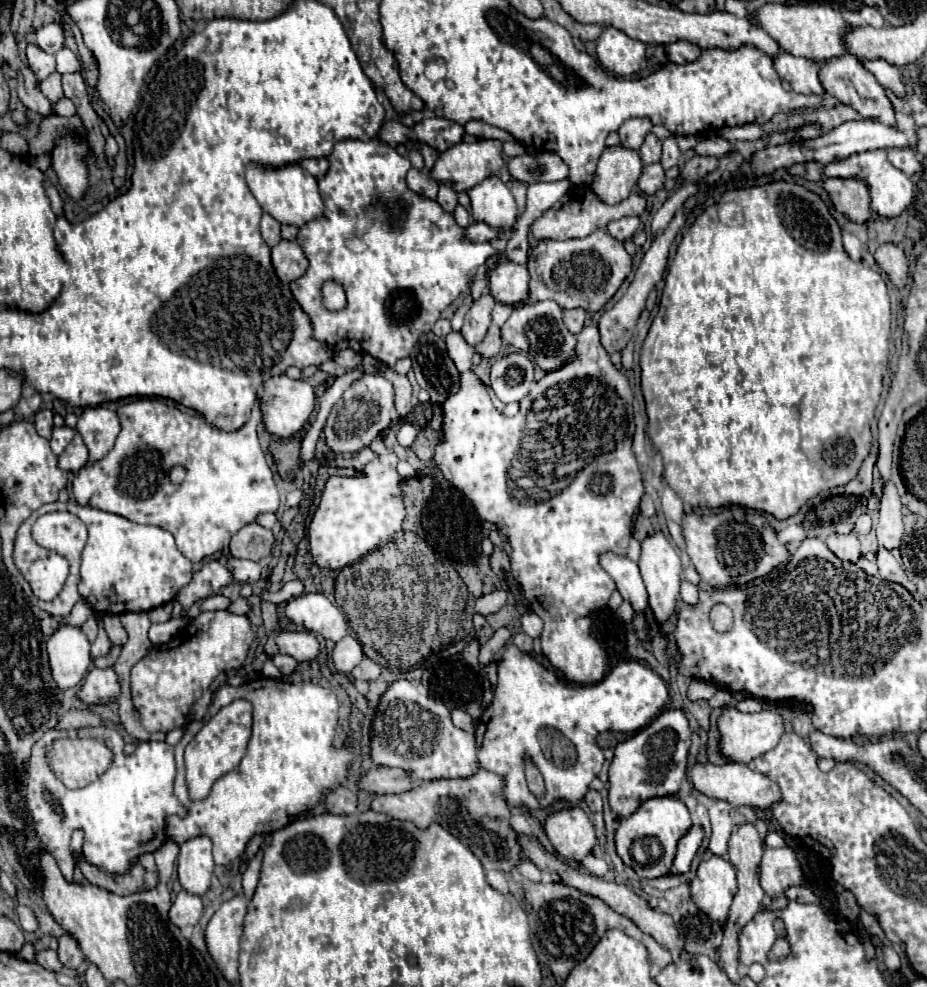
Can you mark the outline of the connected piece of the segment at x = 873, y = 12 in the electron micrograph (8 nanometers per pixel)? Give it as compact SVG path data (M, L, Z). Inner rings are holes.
M864 6L864 8L860 10L860 16L862 16L862 20L864 20L866 24L870 24L870 26L874 26L874 28L884 26L884 18L882 18L880 12L878 12L876 8L872 8L872 6Z

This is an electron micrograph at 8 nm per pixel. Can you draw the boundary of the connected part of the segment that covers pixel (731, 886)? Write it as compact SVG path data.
M706 854L696 877L690 882L691 898L710 918L724 922L732 906L736 884L736 868L730 860L716 854Z

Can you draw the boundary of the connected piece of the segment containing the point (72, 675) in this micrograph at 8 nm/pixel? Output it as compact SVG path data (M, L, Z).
M80 600L70 616L62 620L62 626L48 638L48 656L50 668L56 676L56 684L60 690L74 688L82 678L90 660L90 642L86 640L84 632L80 630L82 622L92 616L94 610L88 606L86 600Z

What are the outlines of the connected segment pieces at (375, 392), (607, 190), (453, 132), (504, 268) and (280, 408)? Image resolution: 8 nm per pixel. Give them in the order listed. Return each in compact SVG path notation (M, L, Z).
M364 374L360 380L356 380L344 396L334 404L326 426L326 442L332 448L334 454L348 454L348 452L358 452L370 442L380 436L390 424L392 424L392 410L394 410L394 390L388 380L384 380L380 374Z
M622 144L602 152L592 180L592 190L606 204L618 204L632 192L642 172L640 154Z
M436 116L418 122L412 130L416 130L414 134L418 134L418 138L412 138L412 140L430 144L430 146L436 148L438 152L444 152L444 150L448 150L452 144L458 144L458 142L462 140L462 134L464 134L464 128L462 128L460 124L454 126L452 120L436 118Z
M498 260L488 274L488 286L494 300L516 304L528 294L528 268L512 260Z
M286 374L280 376L272 376L264 382L264 386L260 386L258 390L258 398L260 398L260 410L262 410L262 422L266 432L276 434L280 438L290 438L292 434L296 434L298 430L304 428L304 424L308 422L312 410L314 410L314 388L304 382L304 380L292 380Z

